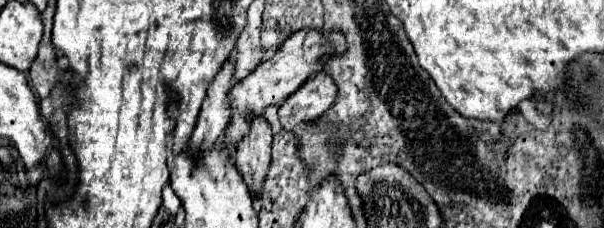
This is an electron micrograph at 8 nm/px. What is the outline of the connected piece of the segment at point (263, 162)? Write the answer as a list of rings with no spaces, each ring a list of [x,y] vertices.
[[[250,116],[250,132],[236,144],[234,162],[240,170],[250,194],[262,190],[266,172],[270,168],[272,130],[264,116]]]

